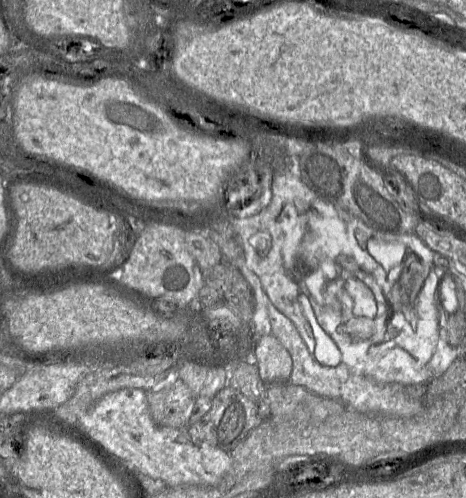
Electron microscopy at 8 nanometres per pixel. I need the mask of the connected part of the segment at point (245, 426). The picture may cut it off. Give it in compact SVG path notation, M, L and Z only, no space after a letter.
M224 387L212 398L211 409L187 429L193 438L231 452L259 424L257 404L239 391Z

